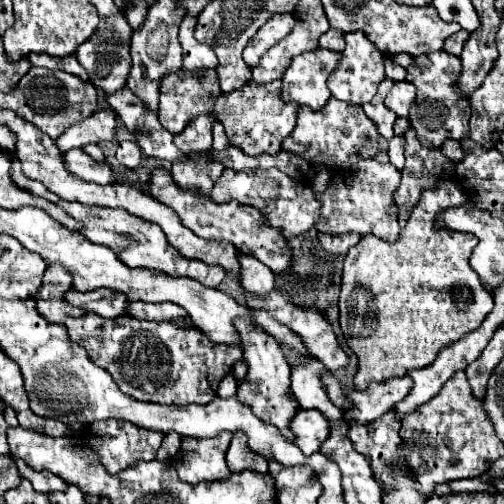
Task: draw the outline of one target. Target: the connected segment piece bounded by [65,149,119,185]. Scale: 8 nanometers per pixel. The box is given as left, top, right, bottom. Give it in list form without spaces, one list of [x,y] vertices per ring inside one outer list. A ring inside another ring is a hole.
[[[83,149],[67,151],[65,161],[67,161],[67,169],[71,169],[71,175],[75,175],[83,181],[93,181],[97,185],[107,185],[107,183],[119,181],[119,177],[113,175],[111,165],[107,161],[95,161]]]

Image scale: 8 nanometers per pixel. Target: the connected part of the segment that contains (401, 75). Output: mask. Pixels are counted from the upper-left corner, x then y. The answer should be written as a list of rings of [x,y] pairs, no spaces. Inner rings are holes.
[[[389,56],[384,57],[385,76],[395,82],[403,81],[406,78],[406,69],[396,65]]]

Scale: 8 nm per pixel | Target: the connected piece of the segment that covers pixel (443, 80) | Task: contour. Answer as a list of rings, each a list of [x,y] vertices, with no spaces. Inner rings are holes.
[[[447,51],[423,53],[413,59],[407,67],[407,81],[417,87],[415,107],[411,107],[409,123],[417,133],[417,139],[423,147],[433,149],[441,147],[447,139],[465,139],[469,137],[469,117],[471,117],[471,101],[463,93],[459,93],[457,79],[461,73],[461,59],[449,55]]]

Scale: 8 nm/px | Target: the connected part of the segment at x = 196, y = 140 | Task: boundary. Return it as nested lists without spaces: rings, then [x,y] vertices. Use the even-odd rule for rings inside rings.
[[[211,113],[193,117],[191,125],[187,125],[187,129],[183,129],[183,133],[179,133],[179,135],[173,137],[175,145],[185,155],[213,151],[213,147],[211,147],[213,145],[213,135],[211,135],[213,123],[215,123],[215,117]]]

